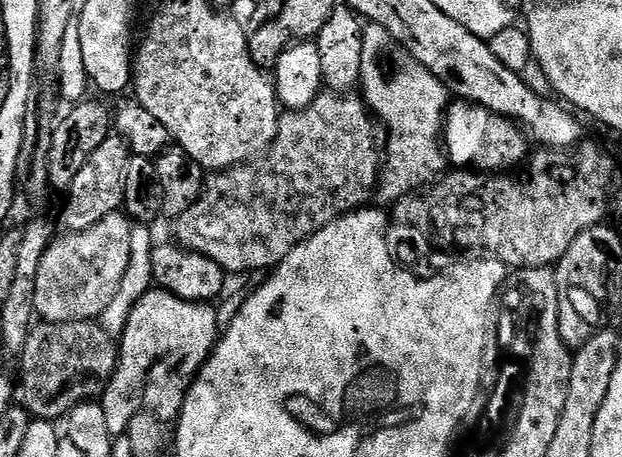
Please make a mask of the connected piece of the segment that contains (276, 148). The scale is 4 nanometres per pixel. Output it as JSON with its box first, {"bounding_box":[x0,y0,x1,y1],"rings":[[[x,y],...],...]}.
{"bounding_box":[174,92,385,273],"rings":[[[320,92],[309,106],[280,115],[277,138],[266,153],[231,168],[215,170],[206,177],[203,193],[174,221],[175,236],[189,252],[202,252],[222,266],[224,273],[274,269],[303,240],[329,226],[338,216],[364,207],[385,160],[385,132],[366,103],[355,94]]]}

